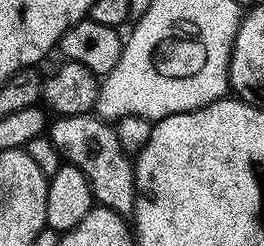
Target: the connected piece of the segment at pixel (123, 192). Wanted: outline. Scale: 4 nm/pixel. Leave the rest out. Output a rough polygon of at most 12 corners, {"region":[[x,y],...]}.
{"region":[[95,115],[57,116],[54,147],[93,198],[131,214],[136,167]]}

